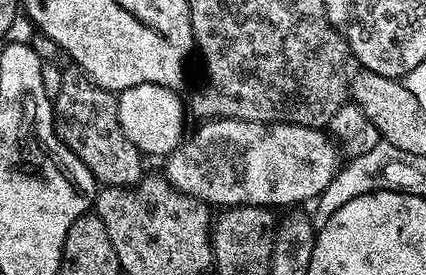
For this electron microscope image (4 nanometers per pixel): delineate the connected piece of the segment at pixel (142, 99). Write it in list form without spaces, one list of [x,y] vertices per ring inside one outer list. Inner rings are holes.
[[[153,83],[134,85],[130,89],[126,89],[116,95],[118,125],[122,129],[124,136],[145,156],[160,155],[159,157],[167,157],[175,147],[179,147],[184,142],[186,138],[186,130],[184,131],[184,111],[186,115],[186,103],[185,100],[183,103],[176,95],[179,94],[173,88],[154,85]]]

